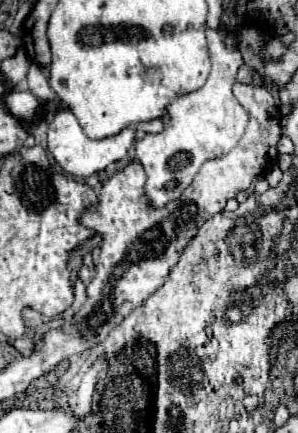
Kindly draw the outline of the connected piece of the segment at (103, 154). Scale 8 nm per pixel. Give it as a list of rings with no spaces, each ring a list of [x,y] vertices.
[[[59,110],[53,118],[53,122],[49,122],[49,142],[47,142],[47,148],[49,152],[53,154],[55,162],[71,176],[77,176],[77,178],[87,178],[95,172],[101,172],[105,170],[111,162],[117,162],[121,160],[127,150],[131,148],[135,140],[135,130],[133,128],[125,128],[121,130],[119,134],[115,136],[109,136],[109,138],[103,138],[103,140],[91,140],[89,136],[83,134],[77,118],[73,116],[71,110]]]

